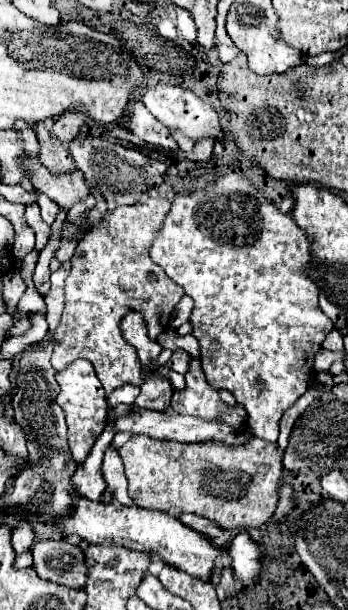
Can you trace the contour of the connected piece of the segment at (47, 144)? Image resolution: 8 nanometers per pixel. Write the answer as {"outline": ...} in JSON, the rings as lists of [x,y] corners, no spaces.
{"outline":[[[35,128],[35,134],[39,140],[39,160],[43,162],[43,166],[47,166],[51,172],[75,170],[75,162],[65,144],[61,144],[59,140],[53,140],[49,130]]]}

